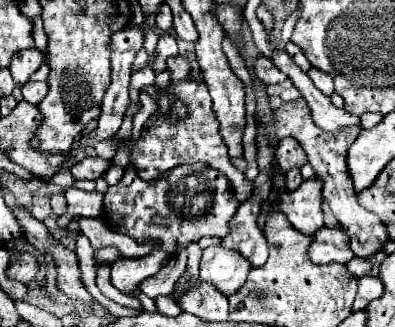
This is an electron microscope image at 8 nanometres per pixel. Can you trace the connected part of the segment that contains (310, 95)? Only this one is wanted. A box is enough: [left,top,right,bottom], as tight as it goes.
[273,45,361,131]

